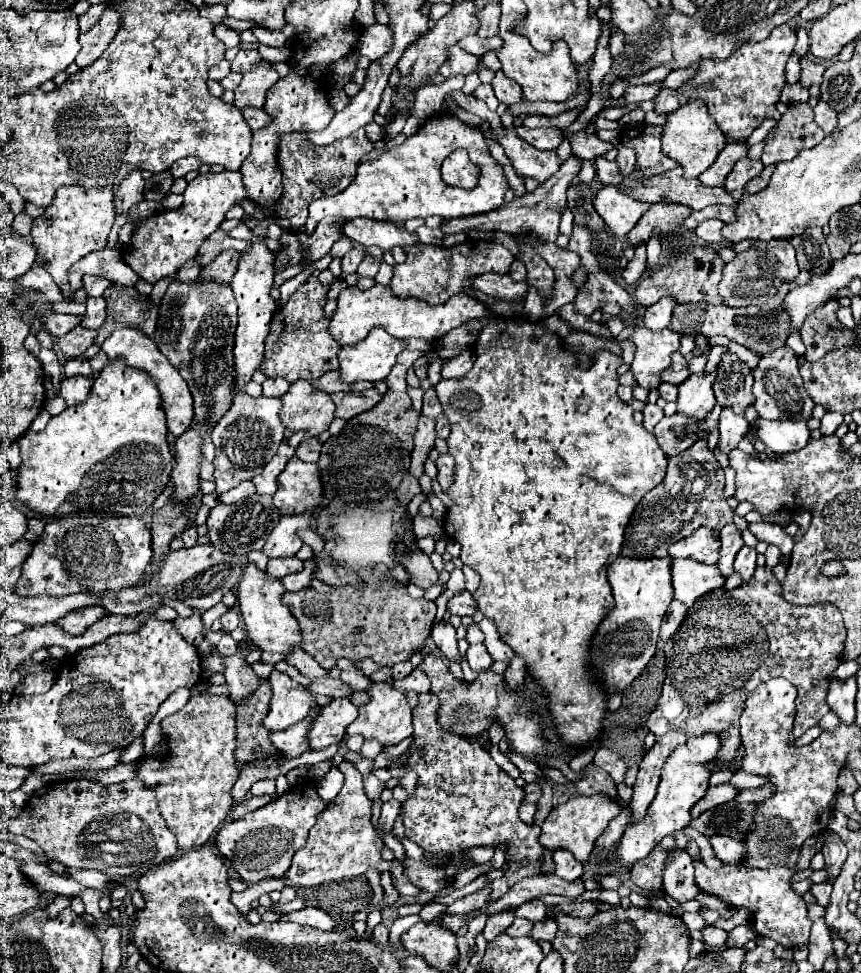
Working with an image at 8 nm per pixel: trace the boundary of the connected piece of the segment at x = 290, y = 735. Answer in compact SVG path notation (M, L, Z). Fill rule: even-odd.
M313 712L313 716L309 716L309 720L303 720L301 724L295 724L293 728L287 728L287 730L281 730L281 732L273 732L271 740L279 748L279 752L281 752L281 756L285 760L297 758L297 756L301 756L303 752L309 750L309 744L305 744L305 736L309 732L309 724L315 718L317 718L317 712Z

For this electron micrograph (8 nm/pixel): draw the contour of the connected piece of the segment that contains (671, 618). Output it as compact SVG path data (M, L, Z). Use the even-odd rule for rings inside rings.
M673 600L671 606L669 606L669 610L667 610L667 614L665 614L665 620L663 620L663 624L661 624L661 640L663 640L663 642L669 640L669 638L675 634L675 630L677 630L679 624L683 622L685 614L687 614L685 604L681 604L679 600Z

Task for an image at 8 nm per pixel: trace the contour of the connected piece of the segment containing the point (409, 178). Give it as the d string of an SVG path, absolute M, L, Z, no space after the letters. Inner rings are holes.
M443 114L431 118L403 144L381 154L377 160L359 164L357 178L349 188L345 188L341 194L333 198L315 200L313 204L309 204L309 218L313 218L315 222L323 220L325 216L345 216L345 218L365 216L383 222L405 222L409 218L427 218L427 216L441 216L445 220L467 218L501 208L507 190L509 186L503 168L491 158L481 130L467 126L457 116ZM459 148L467 150L469 160L473 160L481 168L479 184L473 190L451 188L441 180L441 164L445 156L449 156Z

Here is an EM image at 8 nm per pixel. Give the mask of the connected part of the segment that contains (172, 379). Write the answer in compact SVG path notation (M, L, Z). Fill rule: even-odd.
M117 328L101 344L101 350L109 356L109 360L121 358L121 360L125 360L127 366L143 370L155 380L159 394L161 394L161 402L163 402L161 406L163 406L163 412L167 418L167 428L173 436L181 436L189 428L189 424L193 422L193 396L191 396L185 380L181 378L181 374L169 364L169 360L159 352L159 348L155 346L155 342L149 336L145 336L143 332L139 332L135 328Z

